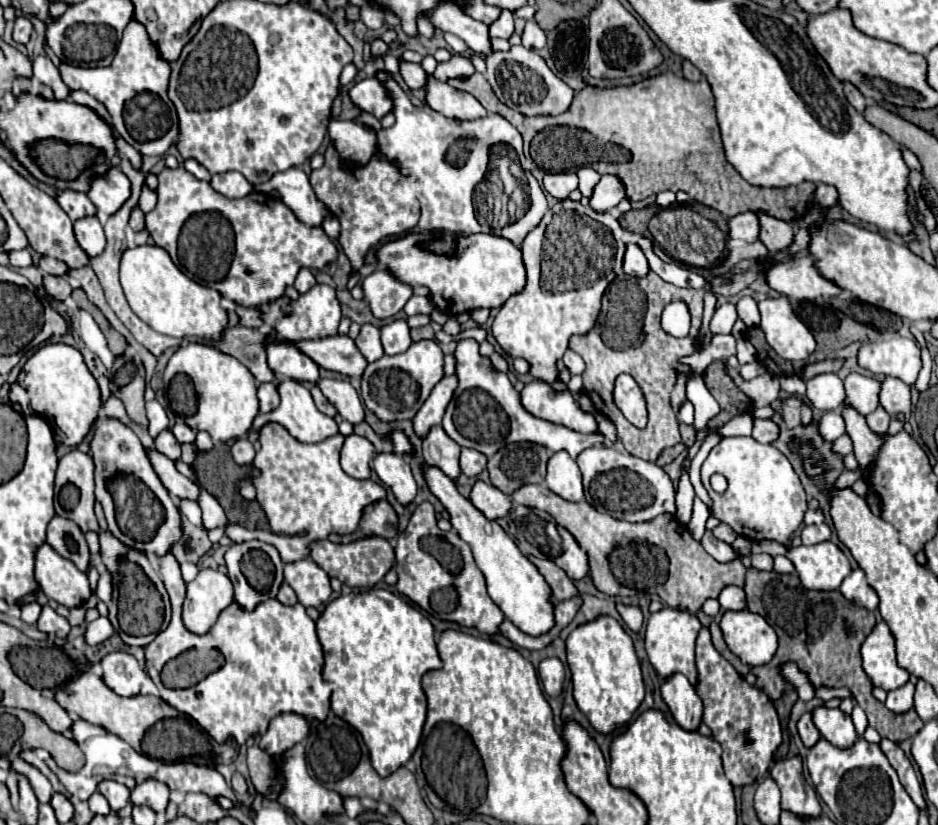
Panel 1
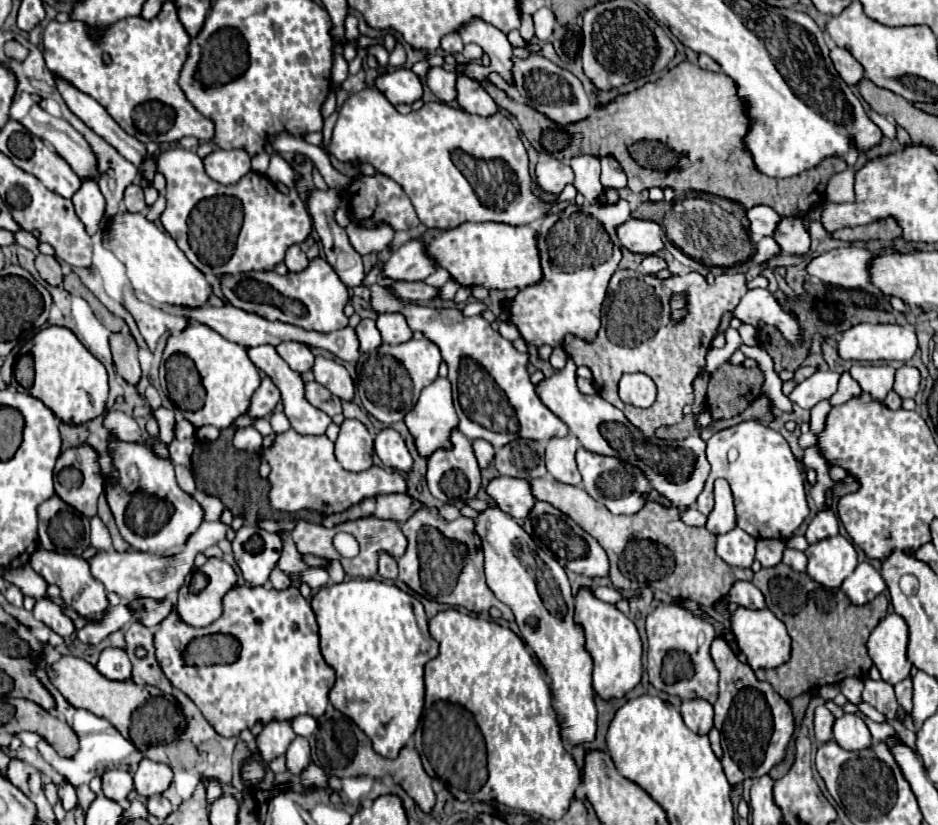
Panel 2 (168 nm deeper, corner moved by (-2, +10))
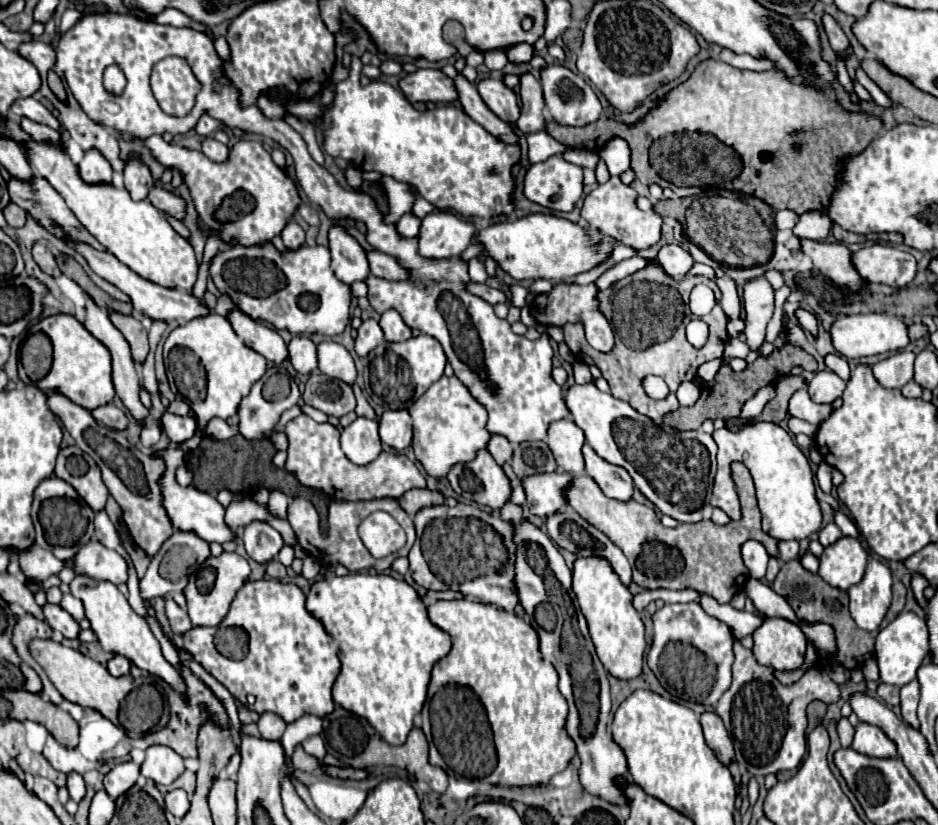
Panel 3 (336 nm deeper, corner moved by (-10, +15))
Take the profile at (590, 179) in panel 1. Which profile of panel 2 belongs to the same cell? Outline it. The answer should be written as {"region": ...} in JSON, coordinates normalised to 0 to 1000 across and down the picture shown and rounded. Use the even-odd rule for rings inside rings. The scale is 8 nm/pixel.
{"region":[[[618,188],[608,193],[608,202],[614,212],[612,227],[627,241],[635,244],[635,239],[642,235],[642,222],[640,222],[640,193],[631,188]]]}

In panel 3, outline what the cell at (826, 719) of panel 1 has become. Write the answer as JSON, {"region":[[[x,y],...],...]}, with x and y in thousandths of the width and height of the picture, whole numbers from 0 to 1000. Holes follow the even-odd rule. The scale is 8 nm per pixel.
{"region":[[[917,875],[913,880],[908,907],[913,912],[925,914],[925,916],[934,916],[934,919],[955,916],[953,899],[936,880],[930,880],[930,878],[923,878],[923,875]]]}

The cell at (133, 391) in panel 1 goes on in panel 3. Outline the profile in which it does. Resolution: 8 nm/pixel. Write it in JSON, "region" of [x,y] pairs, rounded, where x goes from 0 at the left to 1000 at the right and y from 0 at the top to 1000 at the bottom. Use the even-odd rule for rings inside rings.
{"region":[[[117,378],[117,388],[130,402],[134,415],[139,417],[143,439],[154,441],[154,436],[158,432],[158,407],[156,407],[151,393],[143,383],[130,383],[126,378]]]}

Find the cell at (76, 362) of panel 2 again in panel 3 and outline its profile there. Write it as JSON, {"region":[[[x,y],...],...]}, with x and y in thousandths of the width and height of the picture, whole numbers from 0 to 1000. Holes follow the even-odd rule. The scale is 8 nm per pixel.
{"region":[[[60,381],[60,383],[47,385],[38,395],[34,395],[34,402],[47,402],[53,410],[55,422],[58,422],[55,446],[53,446],[51,456],[41,463],[41,470],[45,475],[49,475],[49,478],[62,475],[92,497],[107,495],[107,492],[113,492],[119,487],[124,473],[119,465],[117,427],[79,383]]]}

